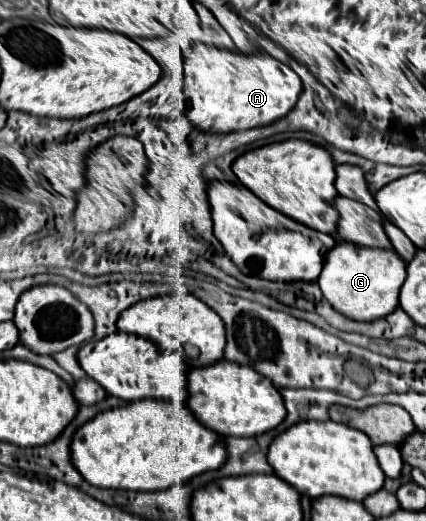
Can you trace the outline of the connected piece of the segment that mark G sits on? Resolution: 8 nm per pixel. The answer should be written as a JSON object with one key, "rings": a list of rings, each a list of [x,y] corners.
{"rings":[[[338,241],[326,255],[324,269],[318,277],[318,285],[328,303],[342,315],[354,321],[376,321],[390,315],[398,307],[398,295],[406,281],[406,263],[396,251],[380,251],[368,247],[356,247],[352,243]]]}

